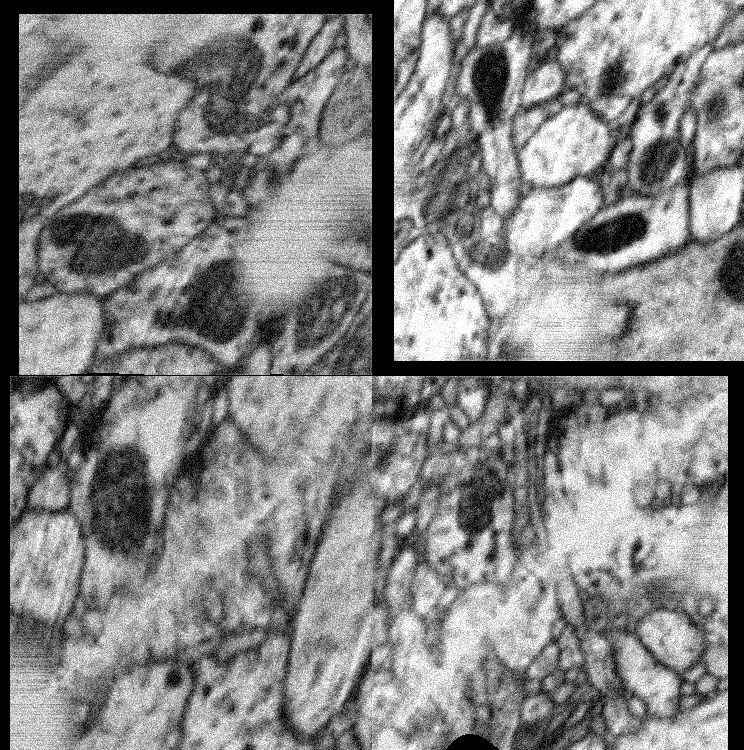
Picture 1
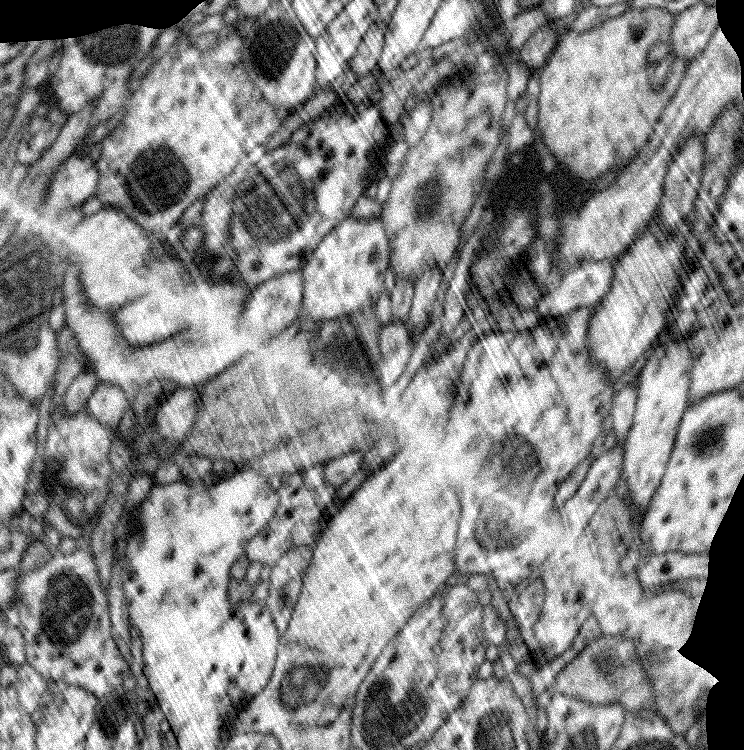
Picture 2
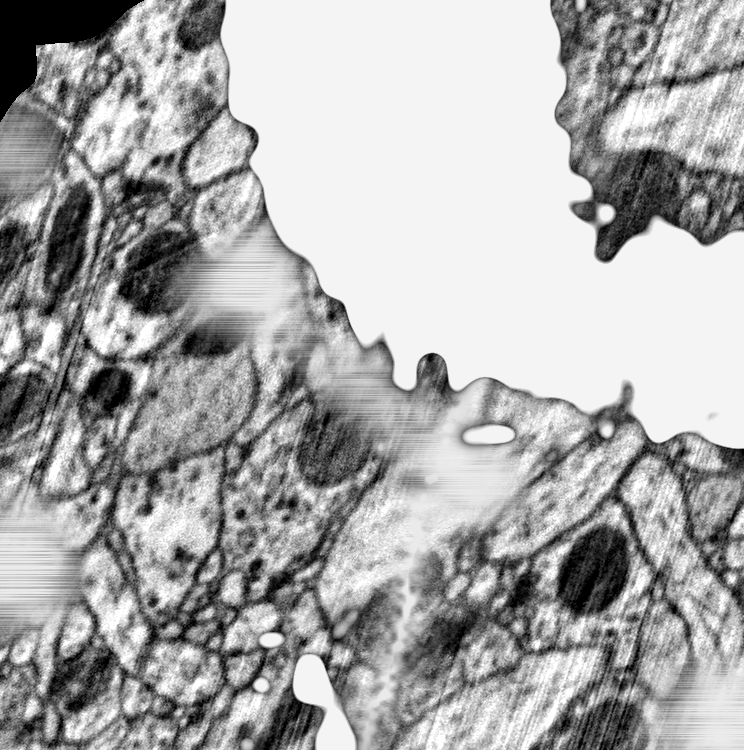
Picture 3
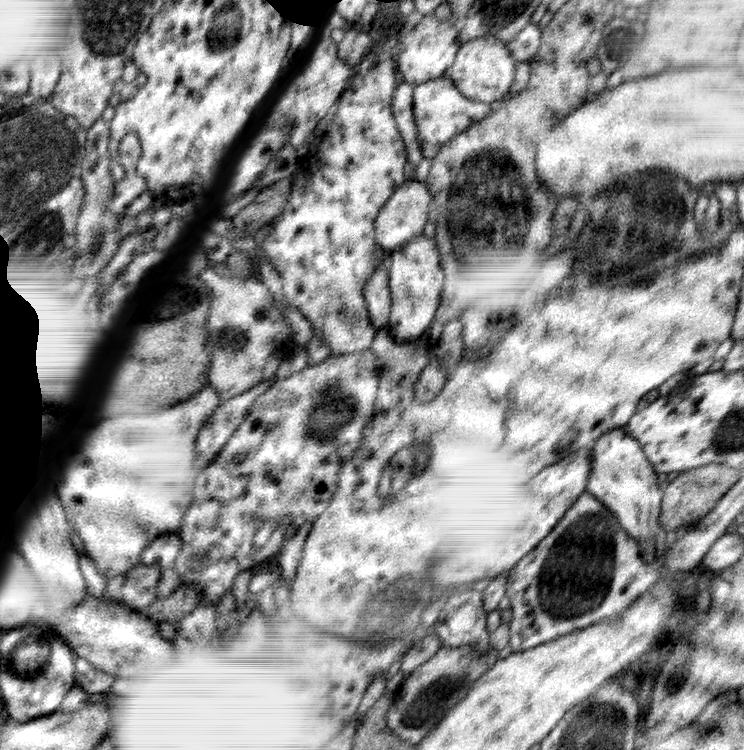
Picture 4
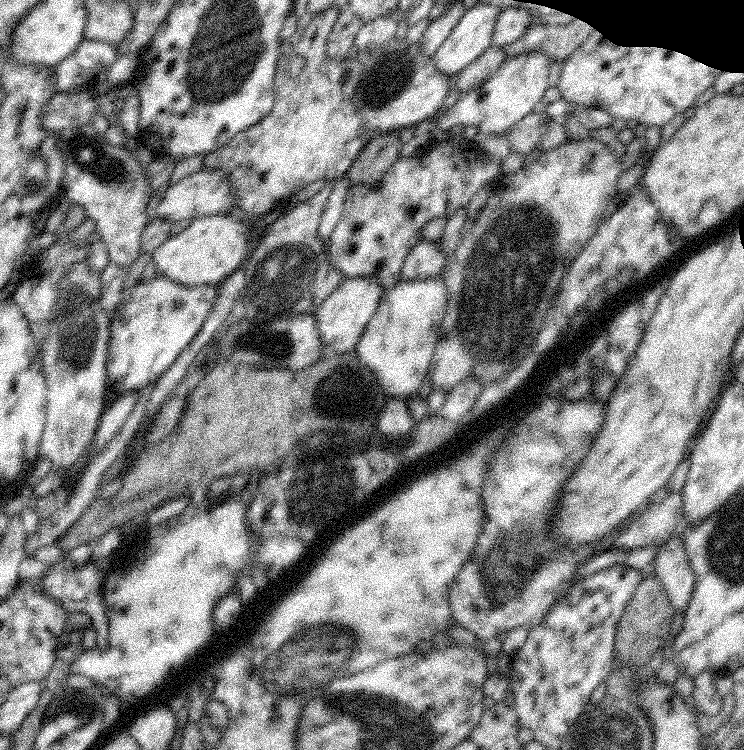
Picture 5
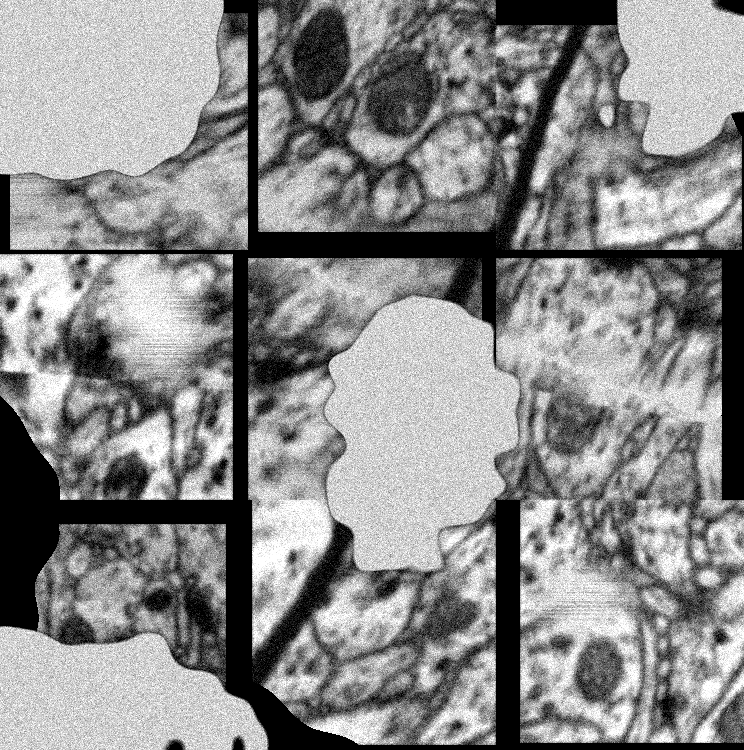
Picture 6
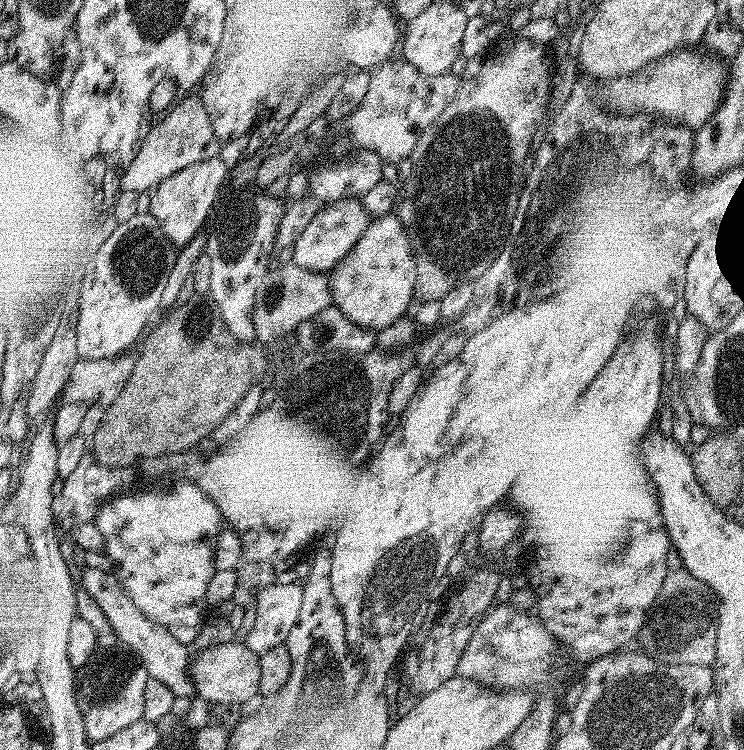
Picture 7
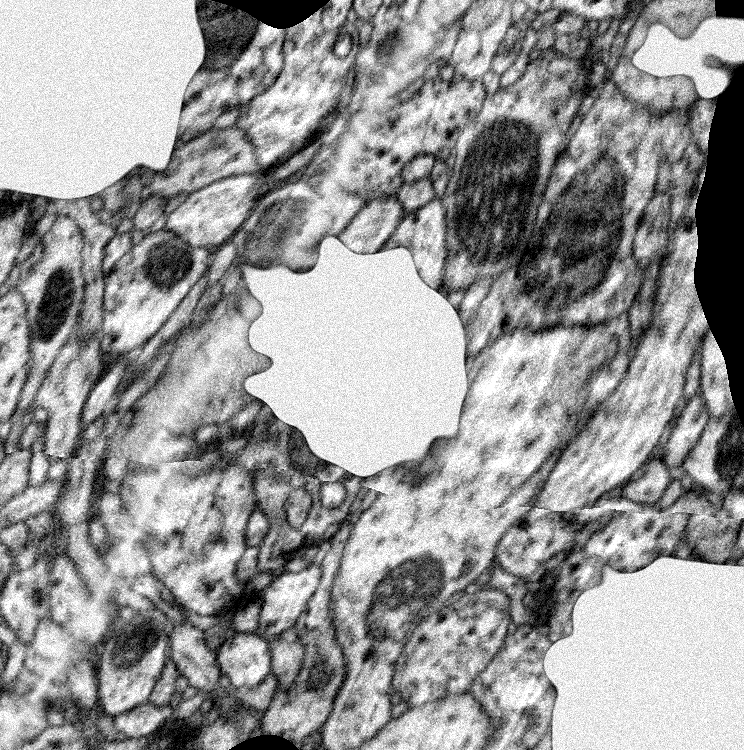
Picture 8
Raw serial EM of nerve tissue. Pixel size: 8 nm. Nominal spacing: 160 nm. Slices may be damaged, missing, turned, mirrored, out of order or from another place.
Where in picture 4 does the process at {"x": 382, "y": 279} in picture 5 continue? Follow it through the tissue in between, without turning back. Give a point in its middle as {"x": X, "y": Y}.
{"x": 441, "y": 112}

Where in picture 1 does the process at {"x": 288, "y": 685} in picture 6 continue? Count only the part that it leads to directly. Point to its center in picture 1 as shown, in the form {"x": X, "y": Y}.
{"x": 670, "y": 634}

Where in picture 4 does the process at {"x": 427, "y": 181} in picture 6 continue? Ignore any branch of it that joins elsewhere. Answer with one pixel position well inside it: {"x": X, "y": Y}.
{"x": 415, "y": 270}

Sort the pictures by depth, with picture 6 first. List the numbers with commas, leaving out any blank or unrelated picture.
6, 2, 1, 5, 8, 7, 3, 4

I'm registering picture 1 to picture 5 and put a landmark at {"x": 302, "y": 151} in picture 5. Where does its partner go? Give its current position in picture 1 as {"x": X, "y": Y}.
{"x": 664, "y": 27}

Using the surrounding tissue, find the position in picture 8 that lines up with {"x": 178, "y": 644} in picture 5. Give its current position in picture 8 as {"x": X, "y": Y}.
{"x": 227, "y": 554}

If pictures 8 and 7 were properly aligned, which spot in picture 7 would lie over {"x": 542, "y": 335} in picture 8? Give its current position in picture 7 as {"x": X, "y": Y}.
{"x": 536, "y": 314}

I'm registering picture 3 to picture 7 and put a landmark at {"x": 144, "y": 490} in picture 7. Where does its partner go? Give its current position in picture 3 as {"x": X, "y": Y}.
{"x": 171, "y": 490}

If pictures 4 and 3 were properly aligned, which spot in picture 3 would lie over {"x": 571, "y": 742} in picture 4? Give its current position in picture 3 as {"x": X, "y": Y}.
{"x": 582, "y": 741}

